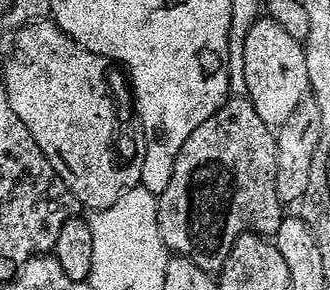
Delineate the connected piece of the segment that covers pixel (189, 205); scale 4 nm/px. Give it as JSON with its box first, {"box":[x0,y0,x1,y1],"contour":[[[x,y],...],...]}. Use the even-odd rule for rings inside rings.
{"box":[156,95,286,274],"contour":[[[232,95],[206,123],[190,131],[190,139],[182,143],[174,159],[174,172],[166,191],[156,198],[158,229],[164,245],[173,254],[190,259],[202,267],[202,271],[219,274],[226,263],[234,243],[243,233],[274,235],[286,216],[285,206],[278,199],[276,190],[276,135],[258,119],[258,111],[244,95]]]}

